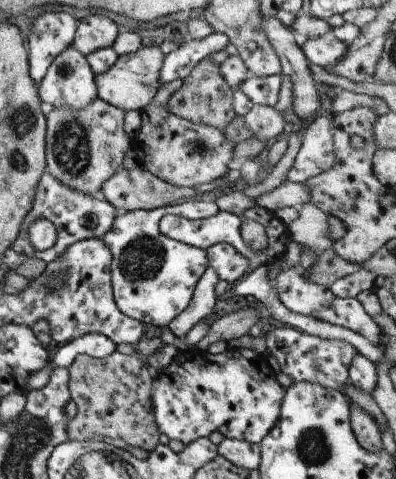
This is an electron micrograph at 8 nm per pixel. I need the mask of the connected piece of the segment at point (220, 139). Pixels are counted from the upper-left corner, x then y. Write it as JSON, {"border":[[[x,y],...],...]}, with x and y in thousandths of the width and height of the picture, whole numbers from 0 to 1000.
{"border":[[[462,169],[422,171],[396,188],[381,215],[356,230],[356,267],[331,286],[328,301],[364,355],[432,386],[482,392],[556,376],[578,357],[578,338],[601,311],[573,292],[563,271],[492,259],[424,230],[432,200],[452,190]]]}

